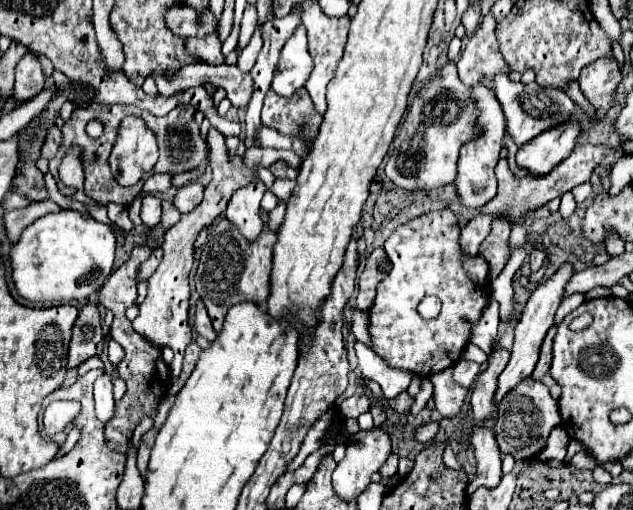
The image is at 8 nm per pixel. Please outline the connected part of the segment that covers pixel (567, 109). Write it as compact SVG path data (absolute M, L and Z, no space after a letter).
M498 72L494 76L494 92L496 92L496 98L504 110L504 116L506 116L506 130L512 134L512 140L518 146L526 144L528 140L532 140L534 136L546 132L550 128L566 124L576 110L576 104L568 98L568 94L564 90L542 88L536 82L526 84L526 86L522 82L510 82L508 76L502 72Z

